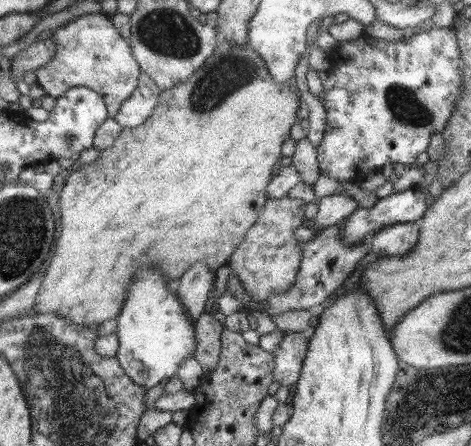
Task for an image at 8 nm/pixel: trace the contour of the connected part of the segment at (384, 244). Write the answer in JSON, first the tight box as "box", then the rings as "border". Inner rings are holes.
{"box":[372,223,419,257],"border":[[[394,223],[378,230],[372,238],[372,251],[378,257],[403,256],[415,249],[419,223]]]}

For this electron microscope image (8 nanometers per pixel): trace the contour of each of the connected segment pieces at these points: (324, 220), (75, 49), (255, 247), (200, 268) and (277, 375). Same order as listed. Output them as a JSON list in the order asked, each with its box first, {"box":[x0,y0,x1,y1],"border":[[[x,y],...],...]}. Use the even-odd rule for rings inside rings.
[{"box":[309,194,359,235],"border":[[[333,194],[321,197],[320,203],[318,203],[316,218],[309,225],[314,235],[317,235],[320,231],[343,222],[358,207],[359,204],[352,196]]]},{"box":[34,13,141,119],"border":[[[86,13],[46,35],[56,41],[56,50],[54,56],[34,72],[37,85],[45,94],[56,99],[76,87],[95,90],[104,99],[109,117],[114,119],[120,106],[136,90],[141,68],[131,46],[120,36],[112,19],[102,13]]]},{"box":[227,198,307,310],"border":[[[267,198],[254,225],[248,229],[243,242],[230,256],[227,265],[233,275],[238,276],[244,286],[248,299],[263,310],[272,292],[286,292],[292,288],[302,261],[301,244],[294,238],[298,226],[307,224],[304,216],[306,202],[302,199]]]},{"box":[173,262,217,328],"border":[[[196,262],[173,287],[187,311],[187,316],[192,319],[194,328],[198,318],[205,313],[216,274],[217,272],[211,270],[204,262]]]},{"box":[273,332,309,387],"border":[[[283,332],[283,340],[274,352],[273,381],[291,387],[301,378],[301,370],[309,342],[308,333]]]}]

